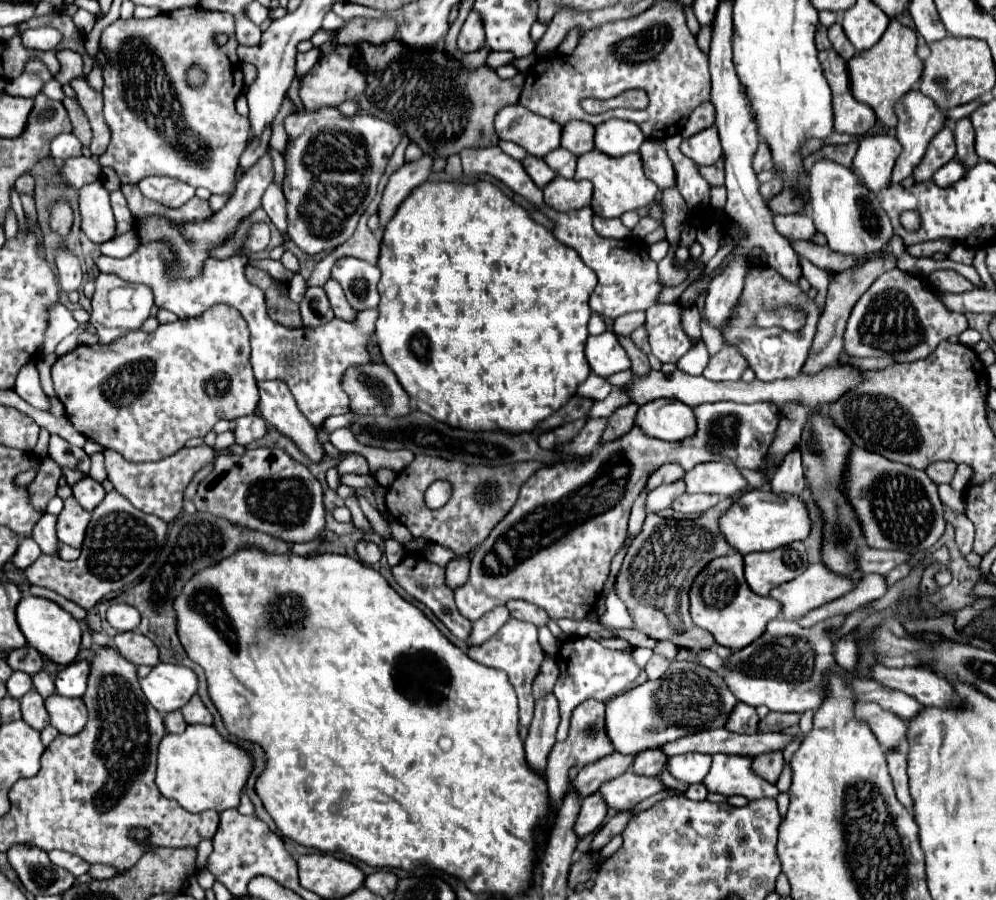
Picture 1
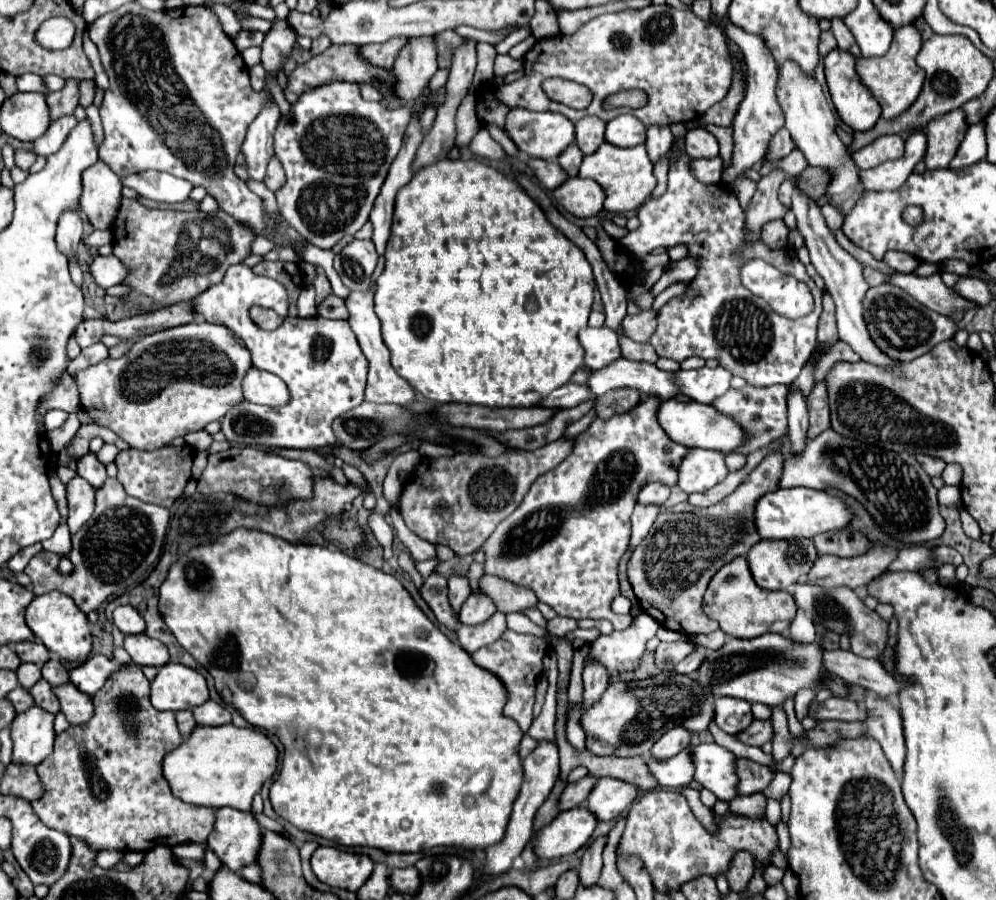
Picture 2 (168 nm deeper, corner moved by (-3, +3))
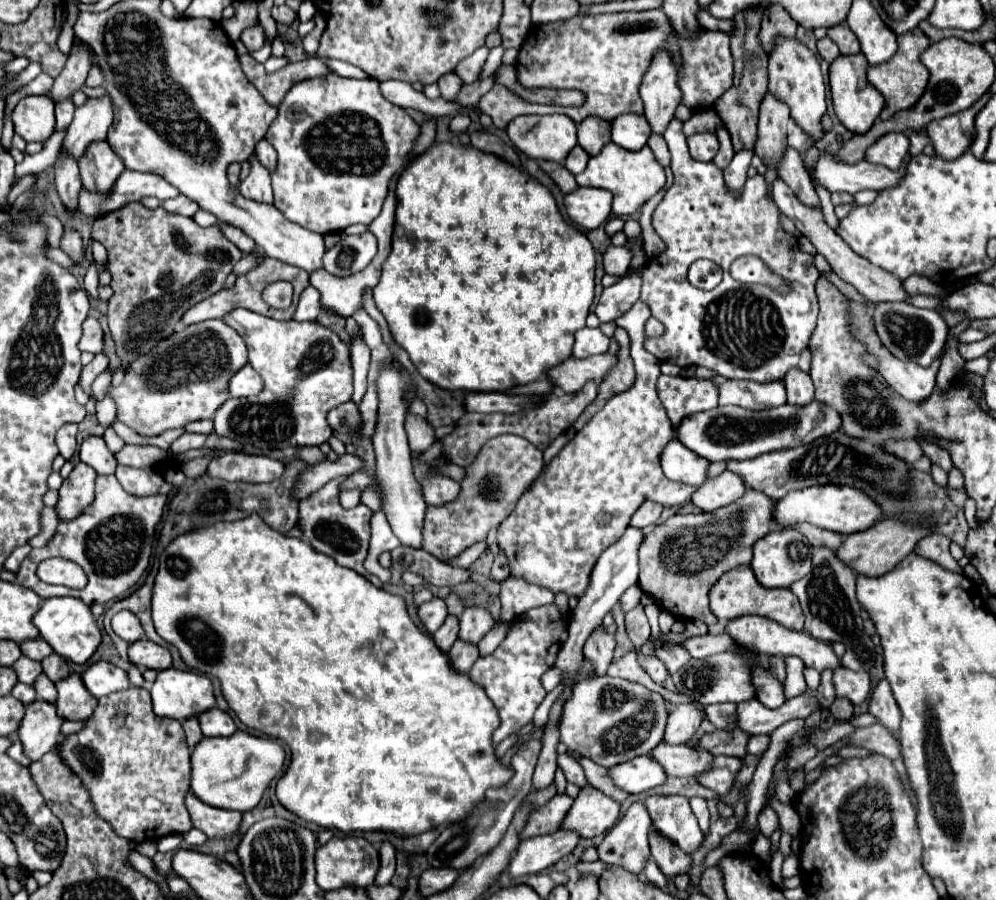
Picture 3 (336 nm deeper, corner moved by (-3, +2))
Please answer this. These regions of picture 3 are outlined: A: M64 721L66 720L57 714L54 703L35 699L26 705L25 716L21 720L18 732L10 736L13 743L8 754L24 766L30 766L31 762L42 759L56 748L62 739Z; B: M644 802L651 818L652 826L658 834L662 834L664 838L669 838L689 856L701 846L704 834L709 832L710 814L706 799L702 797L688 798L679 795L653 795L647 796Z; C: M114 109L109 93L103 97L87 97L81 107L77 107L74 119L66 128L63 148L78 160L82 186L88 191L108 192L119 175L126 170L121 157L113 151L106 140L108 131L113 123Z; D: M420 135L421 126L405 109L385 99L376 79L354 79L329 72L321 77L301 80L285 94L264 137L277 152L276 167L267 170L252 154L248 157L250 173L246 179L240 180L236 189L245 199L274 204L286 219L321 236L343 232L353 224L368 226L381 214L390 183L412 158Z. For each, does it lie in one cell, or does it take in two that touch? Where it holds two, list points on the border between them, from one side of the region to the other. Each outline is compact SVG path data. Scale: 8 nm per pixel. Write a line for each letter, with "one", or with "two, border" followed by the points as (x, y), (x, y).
A: two, border (18, 732), (17, 736), (22, 744), (24, 754), (32, 761)
B: two, border (688, 798), (690, 810), (703, 834)
C: two, border (105, 140), (93, 141), (78, 160)
D: two, border (270, 170), (270, 185), (274, 203)

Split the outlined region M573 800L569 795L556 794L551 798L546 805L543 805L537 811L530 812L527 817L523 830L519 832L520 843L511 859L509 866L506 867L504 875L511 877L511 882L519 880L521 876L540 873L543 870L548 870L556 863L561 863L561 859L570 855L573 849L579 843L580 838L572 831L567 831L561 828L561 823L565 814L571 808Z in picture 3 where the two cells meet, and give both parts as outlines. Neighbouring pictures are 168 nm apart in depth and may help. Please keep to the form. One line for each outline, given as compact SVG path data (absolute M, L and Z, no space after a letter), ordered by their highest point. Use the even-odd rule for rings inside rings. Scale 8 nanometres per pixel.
M556 794L546 805L530 812L523 830L519 832L520 841L557 832L573 800L569 795Z
M563 828L549 835L539 835L520 841L511 855L504 875L509 875L513 879L510 881L515 882L521 876L548 870L556 863L561 863L563 857L570 855L579 841L578 835Z

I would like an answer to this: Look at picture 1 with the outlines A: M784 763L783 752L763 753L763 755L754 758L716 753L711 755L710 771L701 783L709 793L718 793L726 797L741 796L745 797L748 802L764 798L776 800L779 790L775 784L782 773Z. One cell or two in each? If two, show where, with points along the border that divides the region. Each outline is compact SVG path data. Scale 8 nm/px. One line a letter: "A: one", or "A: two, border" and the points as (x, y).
A: two, border (751, 758), (750, 767), (763, 779), (774, 784)

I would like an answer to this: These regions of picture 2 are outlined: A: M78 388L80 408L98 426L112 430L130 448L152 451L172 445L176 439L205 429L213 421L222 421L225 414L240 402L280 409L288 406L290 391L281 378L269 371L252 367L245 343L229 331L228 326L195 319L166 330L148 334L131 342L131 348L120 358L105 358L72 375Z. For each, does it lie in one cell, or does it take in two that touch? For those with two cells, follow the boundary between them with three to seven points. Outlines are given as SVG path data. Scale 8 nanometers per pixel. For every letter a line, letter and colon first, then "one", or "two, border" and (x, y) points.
A: two, border (252, 367), (241, 380), (244, 400)

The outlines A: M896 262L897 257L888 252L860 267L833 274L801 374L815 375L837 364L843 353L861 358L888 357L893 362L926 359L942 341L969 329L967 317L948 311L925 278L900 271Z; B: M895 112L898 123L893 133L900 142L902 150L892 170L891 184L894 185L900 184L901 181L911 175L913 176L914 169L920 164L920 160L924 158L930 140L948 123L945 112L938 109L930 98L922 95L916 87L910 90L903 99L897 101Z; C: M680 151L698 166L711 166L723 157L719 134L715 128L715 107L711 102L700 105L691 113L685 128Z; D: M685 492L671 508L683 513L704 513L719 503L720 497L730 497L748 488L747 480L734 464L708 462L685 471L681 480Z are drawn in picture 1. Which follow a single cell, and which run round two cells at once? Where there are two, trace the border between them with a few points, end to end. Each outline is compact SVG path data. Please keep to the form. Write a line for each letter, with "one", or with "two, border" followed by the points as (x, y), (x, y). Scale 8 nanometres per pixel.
A: two, border (895, 268), (879, 276), (854, 303), (845, 324), (842, 343), (844, 352)
B: one
C: two, border (714, 126), (707, 126), (691, 136), (683, 138)
D: two, border (685, 492), (716, 493), (720, 496)

